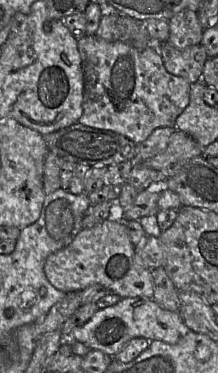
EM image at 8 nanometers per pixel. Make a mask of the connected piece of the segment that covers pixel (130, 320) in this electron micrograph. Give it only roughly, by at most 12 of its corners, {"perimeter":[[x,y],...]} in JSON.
{"perimeter":[[147,297],[99,309],[72,339],[114,357],[134,338],[177,343],[181,313]]}

